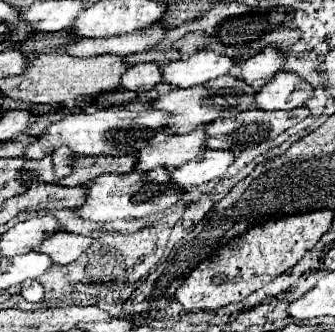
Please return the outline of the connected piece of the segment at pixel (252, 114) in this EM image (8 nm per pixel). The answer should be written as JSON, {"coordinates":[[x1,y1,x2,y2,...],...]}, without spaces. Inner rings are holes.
{"coordinates":[[306,107,294,109,292,117,286,117,286,111,254,111,254,109,250,109,250,111,236,113,234,119,216,119,208,127,204,127,204,131,206,131,206,147,208,149,218,149,218,151,250,149,250,147,256,147,262,141,278,137,280,133,284,133,286,129,296,125,298,121,306,119,308,115,310,115,310,109,306,109]]}

